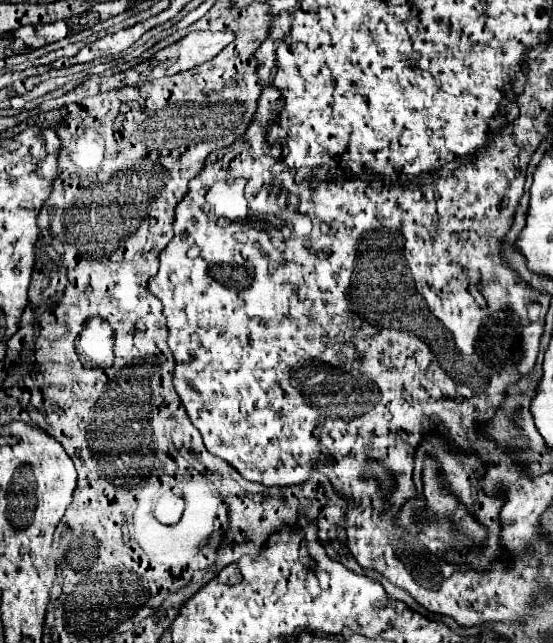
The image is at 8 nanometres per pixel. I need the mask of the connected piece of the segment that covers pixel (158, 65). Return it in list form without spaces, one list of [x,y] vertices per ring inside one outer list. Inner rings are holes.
[[[191,31],[177,43],[161,49],[151,59],[151,65],[157,75],[175,75],[213,59],[231,41],[231,31]]]

